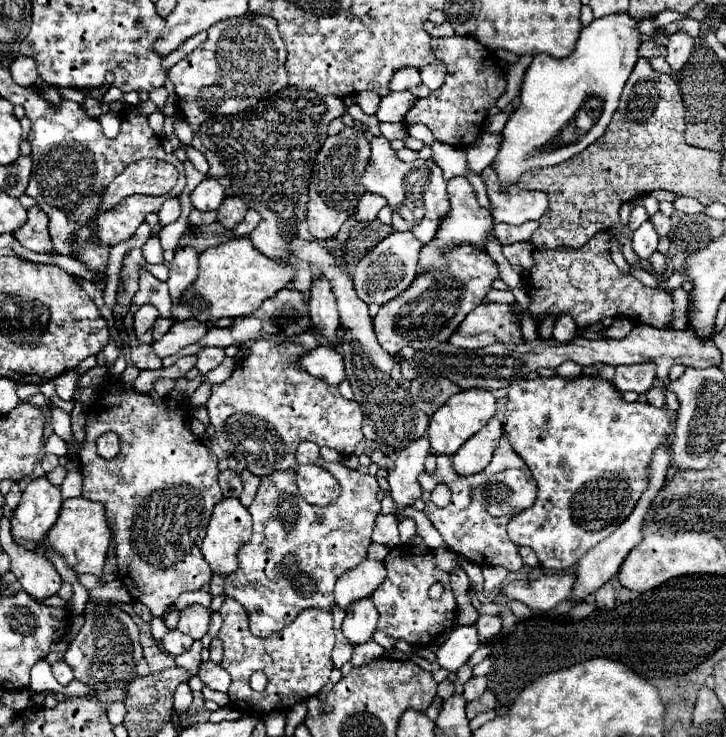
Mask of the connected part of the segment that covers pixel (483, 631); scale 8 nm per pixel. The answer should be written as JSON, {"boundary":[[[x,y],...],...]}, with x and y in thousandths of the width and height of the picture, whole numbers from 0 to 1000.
{"boundary":[[[674,833],[660,836],[654,852],[657,852],[657,858],[660,858],[660,868],[663,868],[663,874],[668,874],[671,868],[676,868],[676,866],[690,855],[690,849],[693,849],[690,836],[674,836]]]}

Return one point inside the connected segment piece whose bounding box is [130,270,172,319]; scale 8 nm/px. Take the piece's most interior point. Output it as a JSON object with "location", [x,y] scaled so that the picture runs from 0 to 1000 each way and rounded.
{"location":[208,393]}

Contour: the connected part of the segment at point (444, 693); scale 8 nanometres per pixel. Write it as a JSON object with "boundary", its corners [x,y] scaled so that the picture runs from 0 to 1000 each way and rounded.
{"boundary":[[[618,917],[616,923],[610,923],[607,928],[605,928],[605,934],[602,934],[602,942],[613,950],[613,947],[618,947],[618,944],[624,944],[627,942],[627,917]]]}

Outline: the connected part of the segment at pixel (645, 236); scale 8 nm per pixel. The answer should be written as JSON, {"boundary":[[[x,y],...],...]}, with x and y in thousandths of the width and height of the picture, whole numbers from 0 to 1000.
{"boundary":[[[891,299],[888,304],[883,304],[883,307],[872,315],[872,323],[869,323],[869,326],[872,326],[872,339],[875,339],[875,345],[883,347],[883,350],[894,350],[897,342],[902,342],[902,336],[905,336],[908,320],[905,320],[905,315],[902,315],[897,299]]]}

